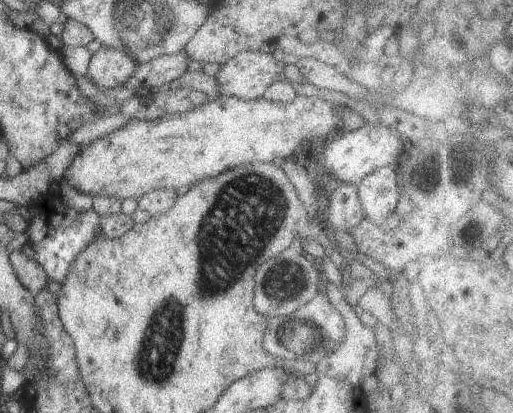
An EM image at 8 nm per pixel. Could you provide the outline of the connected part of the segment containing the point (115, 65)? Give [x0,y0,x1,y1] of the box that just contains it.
[88,46,136,91]

